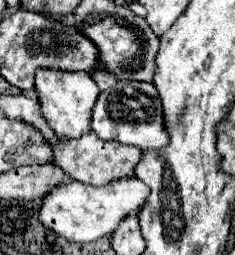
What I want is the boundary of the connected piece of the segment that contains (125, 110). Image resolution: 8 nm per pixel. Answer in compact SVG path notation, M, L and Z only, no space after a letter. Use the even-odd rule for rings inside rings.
M118 80L112 88L100 92L94 110L92 110L92 130L102 140L118 140L122 144L138 146L140 150L148 148L162 148L166 146L166 130L162 124L162 100L150 82L132 82L132 80Z

